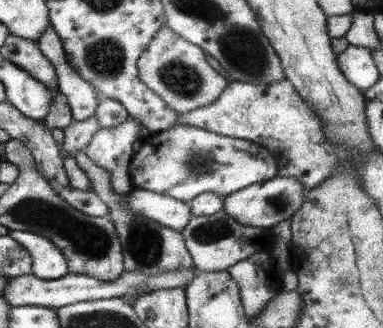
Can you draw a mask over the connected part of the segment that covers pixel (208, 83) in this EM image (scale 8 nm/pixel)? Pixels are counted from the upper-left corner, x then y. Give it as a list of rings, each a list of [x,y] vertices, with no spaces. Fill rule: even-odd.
[[[164,24],[136,61],[138,79],[174,112],[186,113],[205,107],[217,100],[218,95],[227,89],[228,80],[208,65],[204,55],[205,52],[198,46],[185,42]]]

